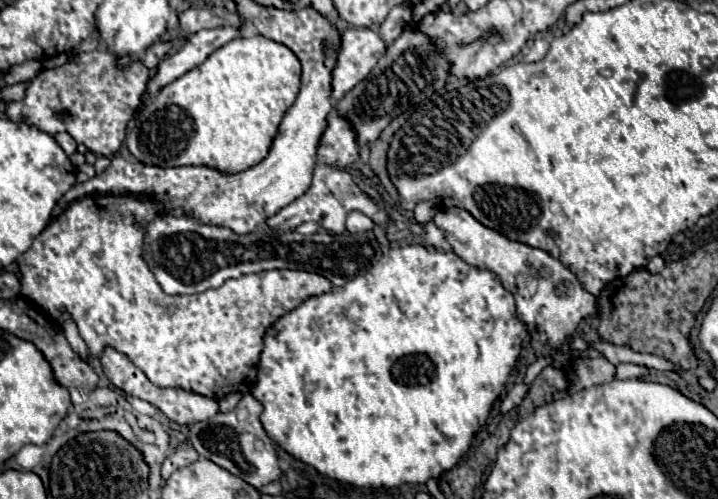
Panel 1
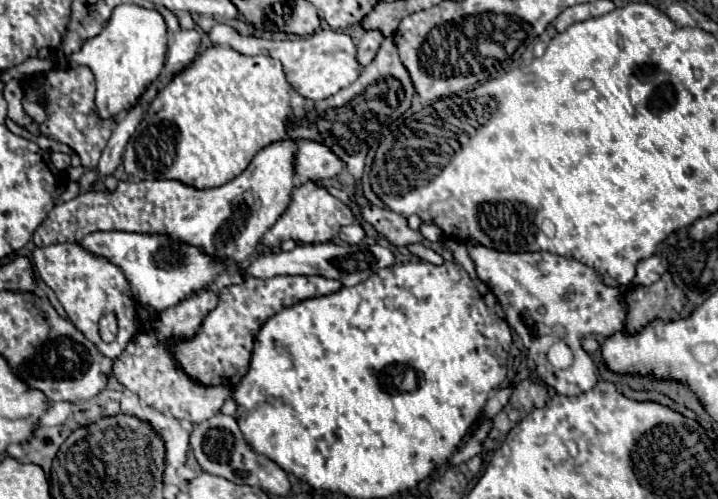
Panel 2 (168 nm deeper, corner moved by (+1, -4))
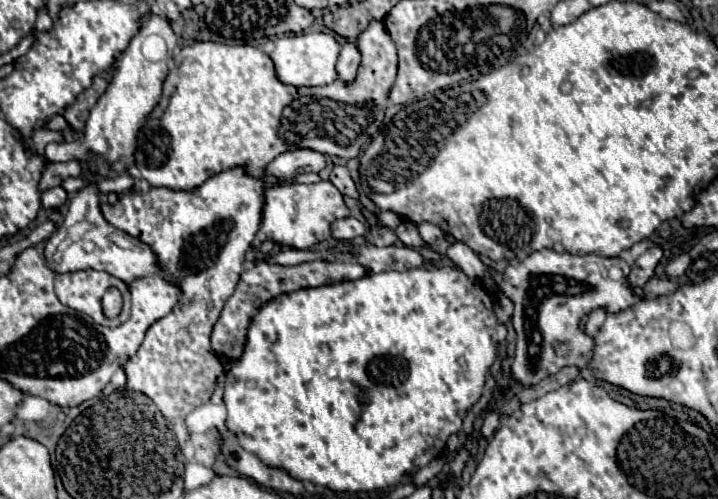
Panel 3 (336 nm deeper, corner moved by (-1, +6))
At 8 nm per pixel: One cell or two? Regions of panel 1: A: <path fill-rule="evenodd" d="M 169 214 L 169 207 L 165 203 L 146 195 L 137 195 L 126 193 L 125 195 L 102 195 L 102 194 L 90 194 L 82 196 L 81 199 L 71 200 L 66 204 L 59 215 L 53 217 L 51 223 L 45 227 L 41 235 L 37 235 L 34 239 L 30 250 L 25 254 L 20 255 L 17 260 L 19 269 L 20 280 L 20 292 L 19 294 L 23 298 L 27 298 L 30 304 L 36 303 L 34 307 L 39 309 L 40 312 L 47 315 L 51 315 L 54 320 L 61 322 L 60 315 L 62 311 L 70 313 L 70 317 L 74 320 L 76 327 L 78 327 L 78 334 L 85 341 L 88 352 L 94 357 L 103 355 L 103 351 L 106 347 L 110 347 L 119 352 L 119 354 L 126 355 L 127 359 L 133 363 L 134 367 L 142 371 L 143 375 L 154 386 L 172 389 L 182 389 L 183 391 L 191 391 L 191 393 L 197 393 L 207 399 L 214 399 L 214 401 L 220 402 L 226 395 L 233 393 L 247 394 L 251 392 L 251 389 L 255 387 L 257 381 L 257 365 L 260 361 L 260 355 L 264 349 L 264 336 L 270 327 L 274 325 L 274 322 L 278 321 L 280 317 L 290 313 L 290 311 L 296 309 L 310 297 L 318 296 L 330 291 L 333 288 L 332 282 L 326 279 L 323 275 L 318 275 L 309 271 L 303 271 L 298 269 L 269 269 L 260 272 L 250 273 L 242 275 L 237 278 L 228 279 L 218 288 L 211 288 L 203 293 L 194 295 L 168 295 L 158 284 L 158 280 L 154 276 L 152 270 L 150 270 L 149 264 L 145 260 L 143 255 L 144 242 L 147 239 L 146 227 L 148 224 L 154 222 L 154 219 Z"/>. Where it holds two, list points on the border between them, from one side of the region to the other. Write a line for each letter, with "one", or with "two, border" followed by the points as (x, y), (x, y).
A: one

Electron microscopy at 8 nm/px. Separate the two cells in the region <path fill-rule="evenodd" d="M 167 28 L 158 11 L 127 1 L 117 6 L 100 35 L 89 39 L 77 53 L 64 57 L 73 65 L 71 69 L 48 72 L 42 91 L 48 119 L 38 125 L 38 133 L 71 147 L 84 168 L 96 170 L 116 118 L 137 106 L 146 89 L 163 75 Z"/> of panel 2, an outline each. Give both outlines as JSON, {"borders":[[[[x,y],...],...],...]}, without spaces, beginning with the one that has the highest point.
{"borders":[[[[124,1],[113,10],[100,35],[89,39],[77,53],[64,57],[69,64],[85,65],[93,72],[94,106],[101,119],[116,120],[119,114],[137,106],[146,89],[163,75],[169,42],[167,28],[158,11]]],[[[73,65],[67,71],[53,68],[48,72],[42,91],[48,119],[38,125],[38,129],[41,129],[38,130],[39,134],[71,147],[78,154],[83,167],[91,171],[97,169],[98,160],[109,142],[112,127],[116,124],[116,120],[104,120],[99,117],[97,107],[94,106],[94,92],[94,76],[89,67]]]]}

